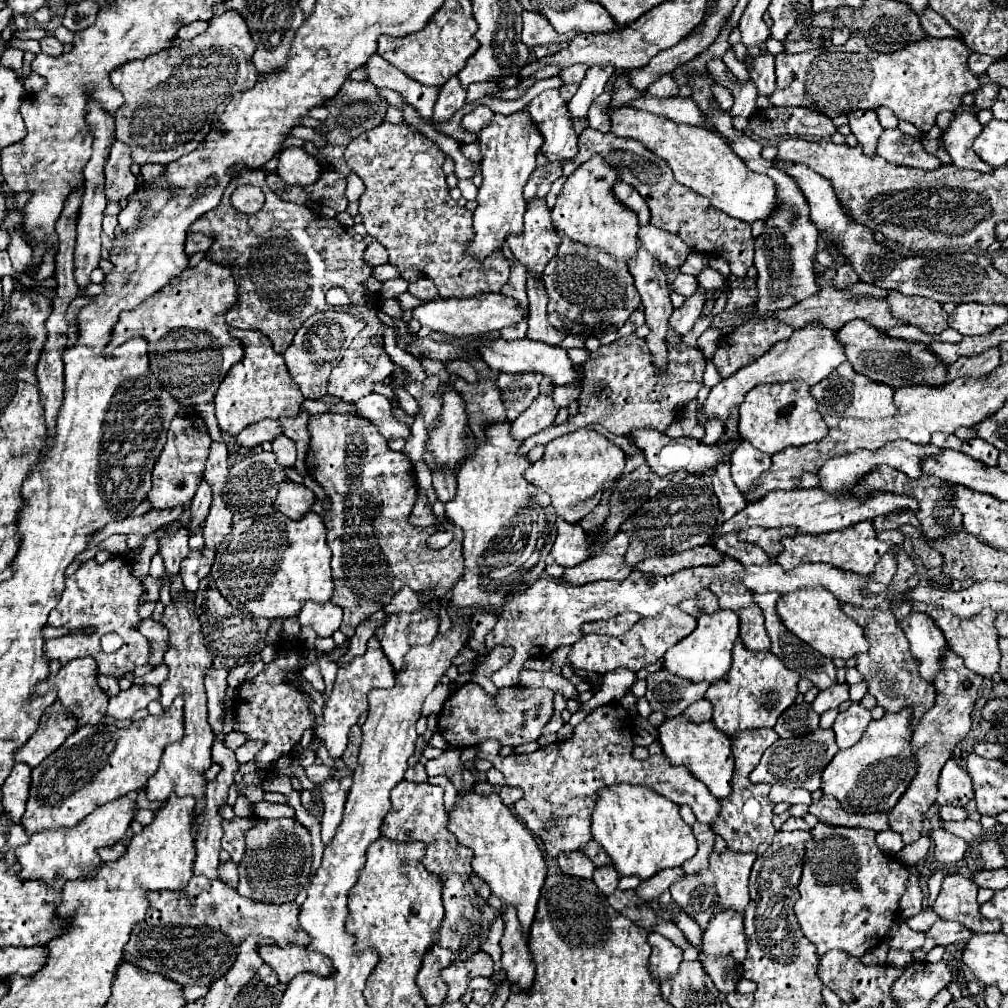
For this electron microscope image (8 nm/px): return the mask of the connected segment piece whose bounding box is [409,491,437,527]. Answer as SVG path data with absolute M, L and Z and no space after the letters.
M419 491L419 495L417 495L417 503L415 503L413 513L411 513L411 517L409 517L409 521L411 521L413 525L427 527L427 525L431 525L431 523L437 523L437 519L435 519L431 507L427 507L427 505L429 505L427 493L425 493L425 491Z

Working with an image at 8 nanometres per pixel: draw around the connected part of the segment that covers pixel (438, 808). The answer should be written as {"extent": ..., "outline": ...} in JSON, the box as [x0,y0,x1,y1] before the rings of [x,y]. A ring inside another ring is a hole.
{"extent":[381,781,499,1005],"outline":[[[401,781],[391,791],[393,807],[387,813],[381,835],[391,841],[423,841],[427,845],[427,851],[421,859],[425,869],[433,875],[437,875],[443,883],[443,905],[445,905],[445,919],[439,929],[439,941],[433,945],[433,949],[423,957],[423,967],[417,975],[417,985],[421,989],[423,999],[427,1005],[441,1005],[447,995],[447,983],[441,979],[441,971],[447,965],[453,965],[455,961],[463,961],[471,957],[471,953],[481,951],[481,945],[485,943],[489,929],[493,921],[499,915],[499,909],[493,909],[479,897],[479,893],[473,889],[469,877],[471,877],[471,859],[473,853],[465,845],[459,845],[455,841],[455,835],[447,831],[447,811],[443,807],[443,787],[433,787],[429,783],[411,783]]]}

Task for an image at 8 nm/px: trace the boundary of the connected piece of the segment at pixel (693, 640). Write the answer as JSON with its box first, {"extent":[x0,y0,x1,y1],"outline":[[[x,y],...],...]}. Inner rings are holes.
{"extent":[665,609,739,681],"outline":[[[719,609],[711,615],[701,615],[697,619],[697,627],[691,635],[681,639],[665,653],[665,665],[669,673],[685,677],[689,681],[717,681],[727,675],[731,667],[731,649],[735,639],[739,637],[739,617],[729,609]]]}

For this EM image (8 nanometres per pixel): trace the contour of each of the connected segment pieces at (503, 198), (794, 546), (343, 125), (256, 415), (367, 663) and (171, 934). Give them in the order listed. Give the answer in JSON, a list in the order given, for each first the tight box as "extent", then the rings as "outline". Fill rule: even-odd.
[{"extent":[469,109,543,261],"outline":[[[527,109],[517,111],[513,115],[493,115],[491,125],[485,125],[477,133],[477,143],[483,155],[481,173],[483,185],[477,195],[477,209],[473,211],[475,219],[475,239],[469,243],[469,251],[481,261],[499,249],[509,233],[519,235],[523,231],[523,213],[525,213],[525,197],[523,185],[527,183],[531,171],[537,167],[535,157],[543,145],[543,137],[539,137],[539,129],[531,121]]]},{"extent":[775,521,893,575],"outline":[[[861,521],[841,531],[831,533],[801,533],[795,537],[783,537],[783,551],[777,555],[775,563],[779,563],[785,571],[801,565],[801,563],[829,563],[841,571],[851,571],[857,575],[871,575],[877,561],[893,547],[889,541],[879,541],[871,521]]]},{"extent":[319,79,389,175],"outline":[[[347,79],[341,87],[341,91],[337,93],[335,99],[331,99],[327,105],[329,109],[329,117],[325,121],[325,125],[329,127],[329,135],[327,141],[329,145],[319,149],[319,153],[323,155],[323,161],[329,169],[335,169],[339,171],[341,175],[351,175],[351,169],[347,169],[347,163],[343,159],[343,151],[345,147],[353,141],[353,135],[361,135],[365,131],[371,131],[373,127],[381,125],[385,121],[385,113],[387,113],[387,107],[389,107],[389,101],[385,101],[381,95],[379,95],[379,89],[375,85],[371,85],[371,81],[353,81],[353,79]]]},{"extent":[213,327,305,437],"outline":[[[231,327],[229,333],[243,343],[245,357],[243,361],[239,361],[229,369],[229,373],[225,375],[215,393],[213,403],[217,409],[217,421],[221,431],[237,437],[251,423],[259,423],[263,419],[295,417],[305,397],[299,393],[299,387],[291,381],[287,365],[283,357],[273,351],[271,341],[259,331],[241,331]]]},{"extent":[315,637,395,759],"outline":[[[371,637],[365,655],[355,657],[355,661],[351,661],[351,665],[339,667],[333,689],[331,689],[331,695],[325,701],[325,707],[323,707],[323,721],[315,729],[315,735],[325,743],[327,751],[333,759],[339,759],[343,755],[343,751],[347,747],[349,729],[357,723],[359,715],[363,711],[367,711],[367,693],[375,687],[391,687],[393,683],[395,683],[395,669],[387,661],[387,657],[381,651],[381,645],[375,637]]]},{"extent":[123,875,309,987],"outline":[[[195,875],[185,889],[155,891],[149,893],[147,899],[147,915],[139,925],[135,925],[131,939],[125,945],[123,959],[149,973],[171,977],[185,987],[195,983],[211,985],[215,979],[223,977],[235,963],[241,941],[249,935],[271,937],[279,947],[309,943],[307,933],[299,927],[299,907],[295,903],[257,903],[241,897],[219,879]]]}]

